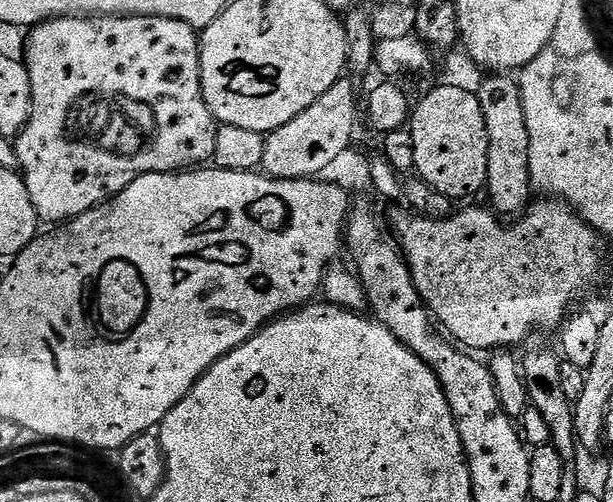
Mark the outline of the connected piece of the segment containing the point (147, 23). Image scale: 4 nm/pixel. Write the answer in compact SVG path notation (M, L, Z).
M70 16L50 18L28 31L23 61L29 73L29 120L16 135L17 170L27 184L27 196L35 204L35 212L42 223L64 224L83 212L101 205L127 188L144 174L176 174L208 163L215 152L215 136L219 125L203 100L201 87L201 44L198 31L170 18L138 18L136 16Z

